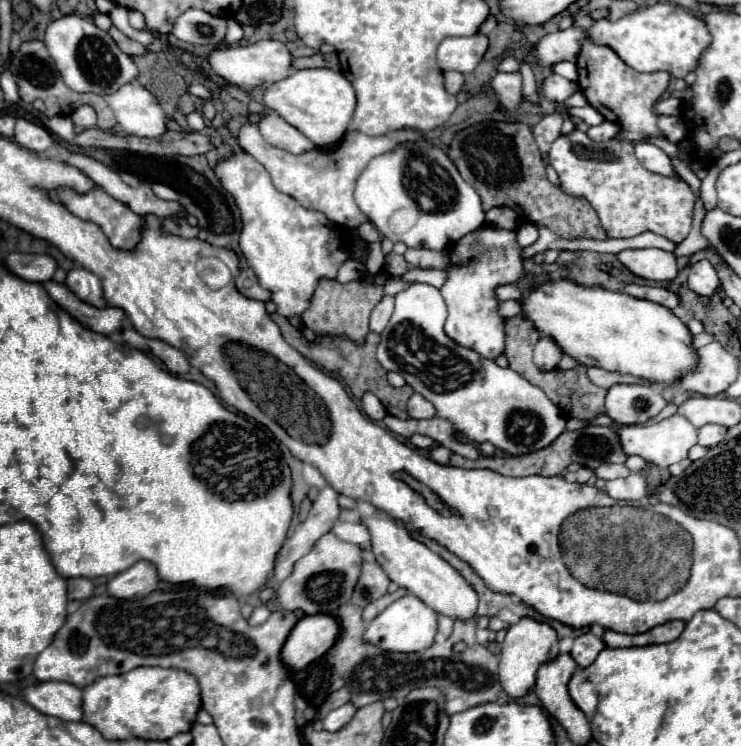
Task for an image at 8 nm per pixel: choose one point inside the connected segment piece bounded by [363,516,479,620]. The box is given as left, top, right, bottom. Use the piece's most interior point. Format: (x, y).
(410, 564)

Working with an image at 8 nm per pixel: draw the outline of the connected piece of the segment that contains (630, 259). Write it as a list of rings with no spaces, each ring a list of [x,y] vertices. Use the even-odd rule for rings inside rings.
[[[647,248],[647,250],[623,250],[617,254],[619,262],[627,266],[635,276],[653,280],[653,282],[665,282],[673,280],[677,276],[677,260],[673,252]]]

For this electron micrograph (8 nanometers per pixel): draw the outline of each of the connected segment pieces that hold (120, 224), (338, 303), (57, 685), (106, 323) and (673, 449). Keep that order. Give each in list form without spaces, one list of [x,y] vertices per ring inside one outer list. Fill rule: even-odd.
[[[59,186],[59,188],[53,188],[53,190],[49,192],[49,196],[51,196],[55,202],[63,204],[71,214],[79,216],[81,220],[89,220],[89,222],[99,224],[99,226],[103,228],[105,236],[109,238],[109,242],[111,242],[113,248],[119,248],[119,250],[135,250],[137,244],[141,242],[145,218],[139,216],[139,214],[135,214],[135,212],[131,212],[129,206],[125,206],[125,204],[119,202],[119,200],[115,200],[113,196],[109,196],[109,194],[107,194],[103,188],[99,188],[99,186],[95,186],[95,188],[91,188],[89,192],[83,192],[83,194],[81,194],[81,192],[75,192],[75,190],[69,188],[69,186]]]
[[[365,272],[363,278],[351,280],[347,284],[321,278],[311,298],[309,310],[301,316],[305,320],[305,326],[313,330],[317,336],[341,336],[349,338],[355,344],[365,344],[365,338],[369,334],[369,314],[375,308],[375,304],[385,296],[383,286],[375,284],[373,278],[375,276],[371,276],[369,272]]]
[[[39,682],[21,690],[21,698],[35,710],[61,720],[81,720],[81,688],[67,682]]]
[[[49,280],[49,282],[43,284],[43,288],[59,304],[59,308],[63,308],[65,312],[69,312],[77,322],[81,322],[83,326],[87,326],[93,332],[111,334],[115,330],[121,330],[123,324],[125,324],[123,310],[111,308],[111,306],[107,306],[107,308],[89,306],[89,304],[81,302],[73,292],[69,292],[65,288],[65,284]]]
[[[679,414],[675,416],[669,416],[665,420],[659,420],[659,422],[649,422],[649,424],[637,424],[637,426],[617,426],[617,434],[621,438],[621,444],[623,444],[623,450],[627,456],[631,454],[637,454],[637,456],[643,456],[645,460],[653,462],[655,466],[671,466],[675,462],[681,462],[687,458],[689,454],[689,448],[697,444],[697,438],[695,438],[695,426],[681,418]]]

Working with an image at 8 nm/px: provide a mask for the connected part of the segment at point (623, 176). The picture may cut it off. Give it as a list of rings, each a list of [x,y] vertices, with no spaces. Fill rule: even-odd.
[[[575,128],[551,144],[549,164],[559,174],[559,188],[565,194],[585,198],[593,206],[609,238],[633,238],[643,232],[665,236],[675,244],[687,238],[695,204],[693,190],[681,178],[645,170],[633,156],[629,140],[611,138],[607,142],[593,142],[585,132]]]

